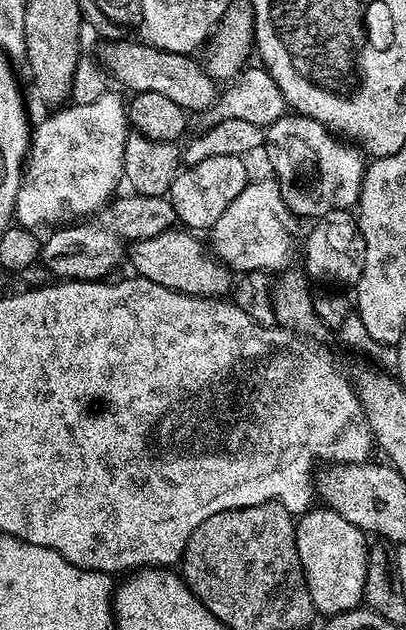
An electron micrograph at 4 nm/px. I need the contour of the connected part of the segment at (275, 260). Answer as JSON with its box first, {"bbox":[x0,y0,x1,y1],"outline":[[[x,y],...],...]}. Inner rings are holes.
{"bbox":[209,180,297,275],"outline":[[[252,180],[209,230],[209,249],[219,264],[239,275],[279,269],[295,249],[295,224],[297,218],[285,203],[279,182]]]}

